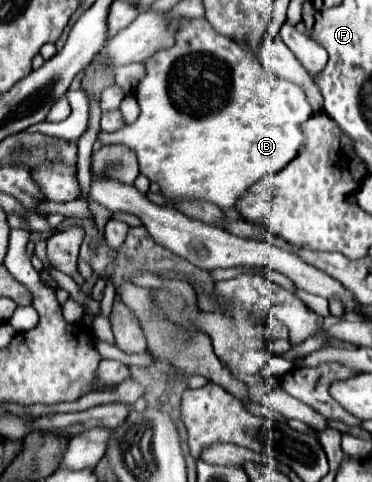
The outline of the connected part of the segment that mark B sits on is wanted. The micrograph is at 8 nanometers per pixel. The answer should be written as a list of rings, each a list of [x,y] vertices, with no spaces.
[[[202,18],[202,20],[182,20],[180,22],[180,28],[176,26],[176,42],[172,48],[164,48],[164,50],[158,50],[152,58],[148,58],[146,64],[146,76],[138,82],[136,86],[136,100],[140,104],[140,116],[136,122],[120,128],[118,132],[112,132],[112,134],[98,134],[102,144],[108,144],[108,142],[122,142],[126,144],[128,148],[132,148],[138,156],[138,162],[140,162],[140,174],[144,174],[150,182],[156,182],[162,190],[162,194],[168,198],[168,200],[206,200],[206,202],[212,202],[216,204],[220,210],[228,210],[228,208],[234,208],[236,202],[242,198],[242,194],[248,192],[248,188],[260,180],[262,176],[266,174],[276,174],[280,172],[300,150],[302,146],[302,132],[300,132],[300,124],[304,120],[308,120],[312,116],[312,108],[310,104],[306,102],[306,96],[304,96],[304,90],[292,82],[286,82],[278,76],[274,76],[272,72],[264,70],[260,66],[260,62],[256,58],[252,58],[248,54],[248,48],[230,40],[230,38],[224,38],[220,34],[216,34],[212,30],[212,26]]]

